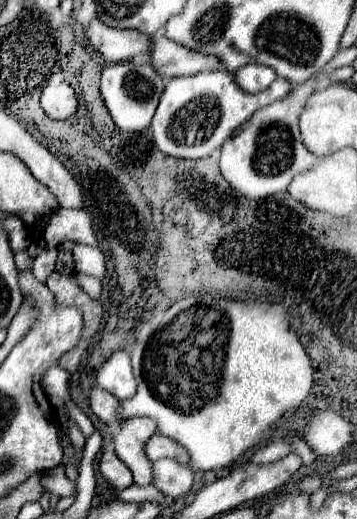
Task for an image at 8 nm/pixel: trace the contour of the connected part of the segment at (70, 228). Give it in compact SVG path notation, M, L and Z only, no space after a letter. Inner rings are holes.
M57 209L45 229L47 245L59 245L63 239L71 239L77 243L97 247L97 235L93 231L91 217L85 211L71 211L71 209Z

